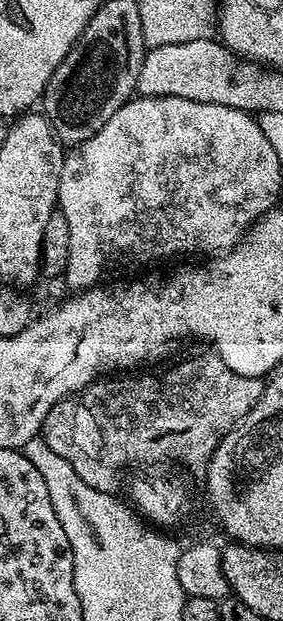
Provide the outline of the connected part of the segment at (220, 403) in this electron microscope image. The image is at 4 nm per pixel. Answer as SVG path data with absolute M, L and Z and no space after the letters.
M208 358L185 359L166 375L141 375L136 379L133 376L136 374L125 373L90 383L74 398L77 419L73 419L73 423L61 423L61 439L53 439L57 451L69 455L71 469L75 469L87 485L103 492L113 489L120 481L124 467L133 467L136 463L182 463L185 467L208 464L223 437L253 408L265 388L261 379L243 377L227 369L221 359Z

